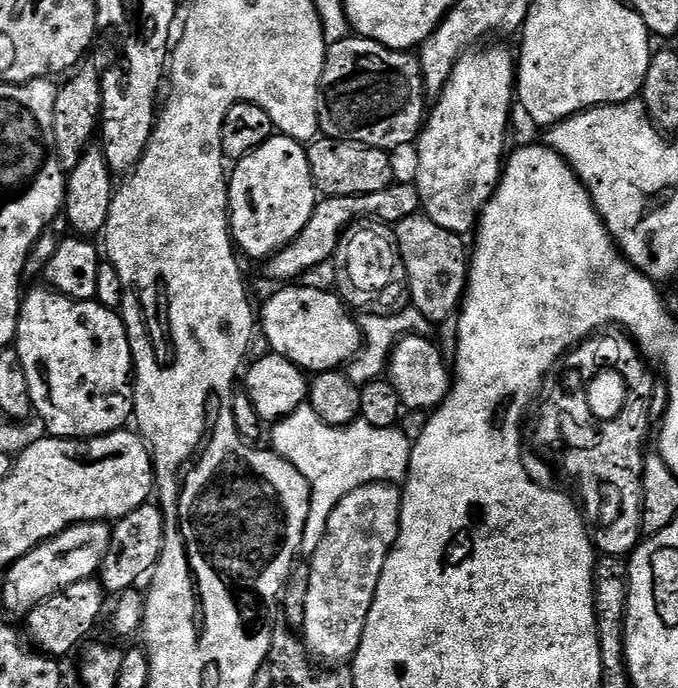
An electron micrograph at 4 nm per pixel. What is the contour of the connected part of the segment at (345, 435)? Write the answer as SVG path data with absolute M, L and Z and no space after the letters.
M305 406L287 416L285 420L275 421L271 425L272 441L270 441L270 447L273 452L277 452L279 456L286 458L286 462L290 462L306 478L306 482L312 487L313 493L324 492L324 509L322 512L327 517L334 514L338 502L342 502L342 498L346 498L346 494L350 494L362 486L367 484L399 485L407 480L412 445L420 437L422 430L426 430L428 417L429 413L424 410L409 411L402 420L404 432L400 432L399 427L379 428L378 426L370 426L361 419L344 428L335 428L326 422L322 422L322 418L318 418L318 414L314 414L312 408Z

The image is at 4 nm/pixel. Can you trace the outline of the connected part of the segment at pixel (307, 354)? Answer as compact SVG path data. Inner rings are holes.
M280 286L276 293L258 312L258 328L268 339L268 344L275 355L286 358L303 368L305 373L334 372L343 369L360 353L362 333L357 317L352 317L349 305L335 291L327 292L324 288L296 288L300 286Z

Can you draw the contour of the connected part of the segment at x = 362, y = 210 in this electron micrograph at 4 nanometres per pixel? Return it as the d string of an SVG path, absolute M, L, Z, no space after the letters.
M393 182L386 190L378 190L374 194L361 196L326 196L317 203L314 214L310 214L310 222L302 230L298 238L294 238L282 250L278 250L266 261L268 276L276 282L296 282L303 272L316 268L333 259L340 235L355 220L380 220L383 224L398 225L406 218L417 215L421 211L420 195L415 183L400 184Z

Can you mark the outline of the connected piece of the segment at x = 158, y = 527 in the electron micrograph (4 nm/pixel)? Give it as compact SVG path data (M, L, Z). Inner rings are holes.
M149 502L138 506L138 510L134 510L123 520L115 521L112 546L100 567L98 579L109 593L119 594L135 589L136 583L155 569L163 552L164 514L159 503Z

